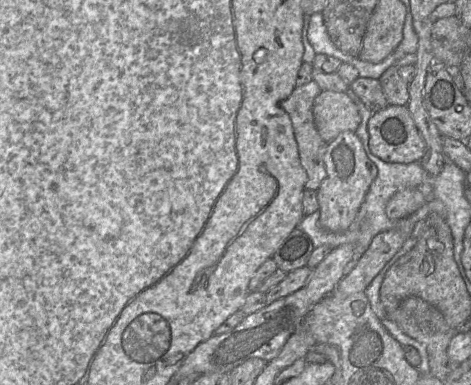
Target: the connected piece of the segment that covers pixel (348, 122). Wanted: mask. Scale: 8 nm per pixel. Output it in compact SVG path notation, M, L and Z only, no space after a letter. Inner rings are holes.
M321 90L313 103L313 115L316 128L327 144L342 132L355 132L361 123L358 107L346 92Z

